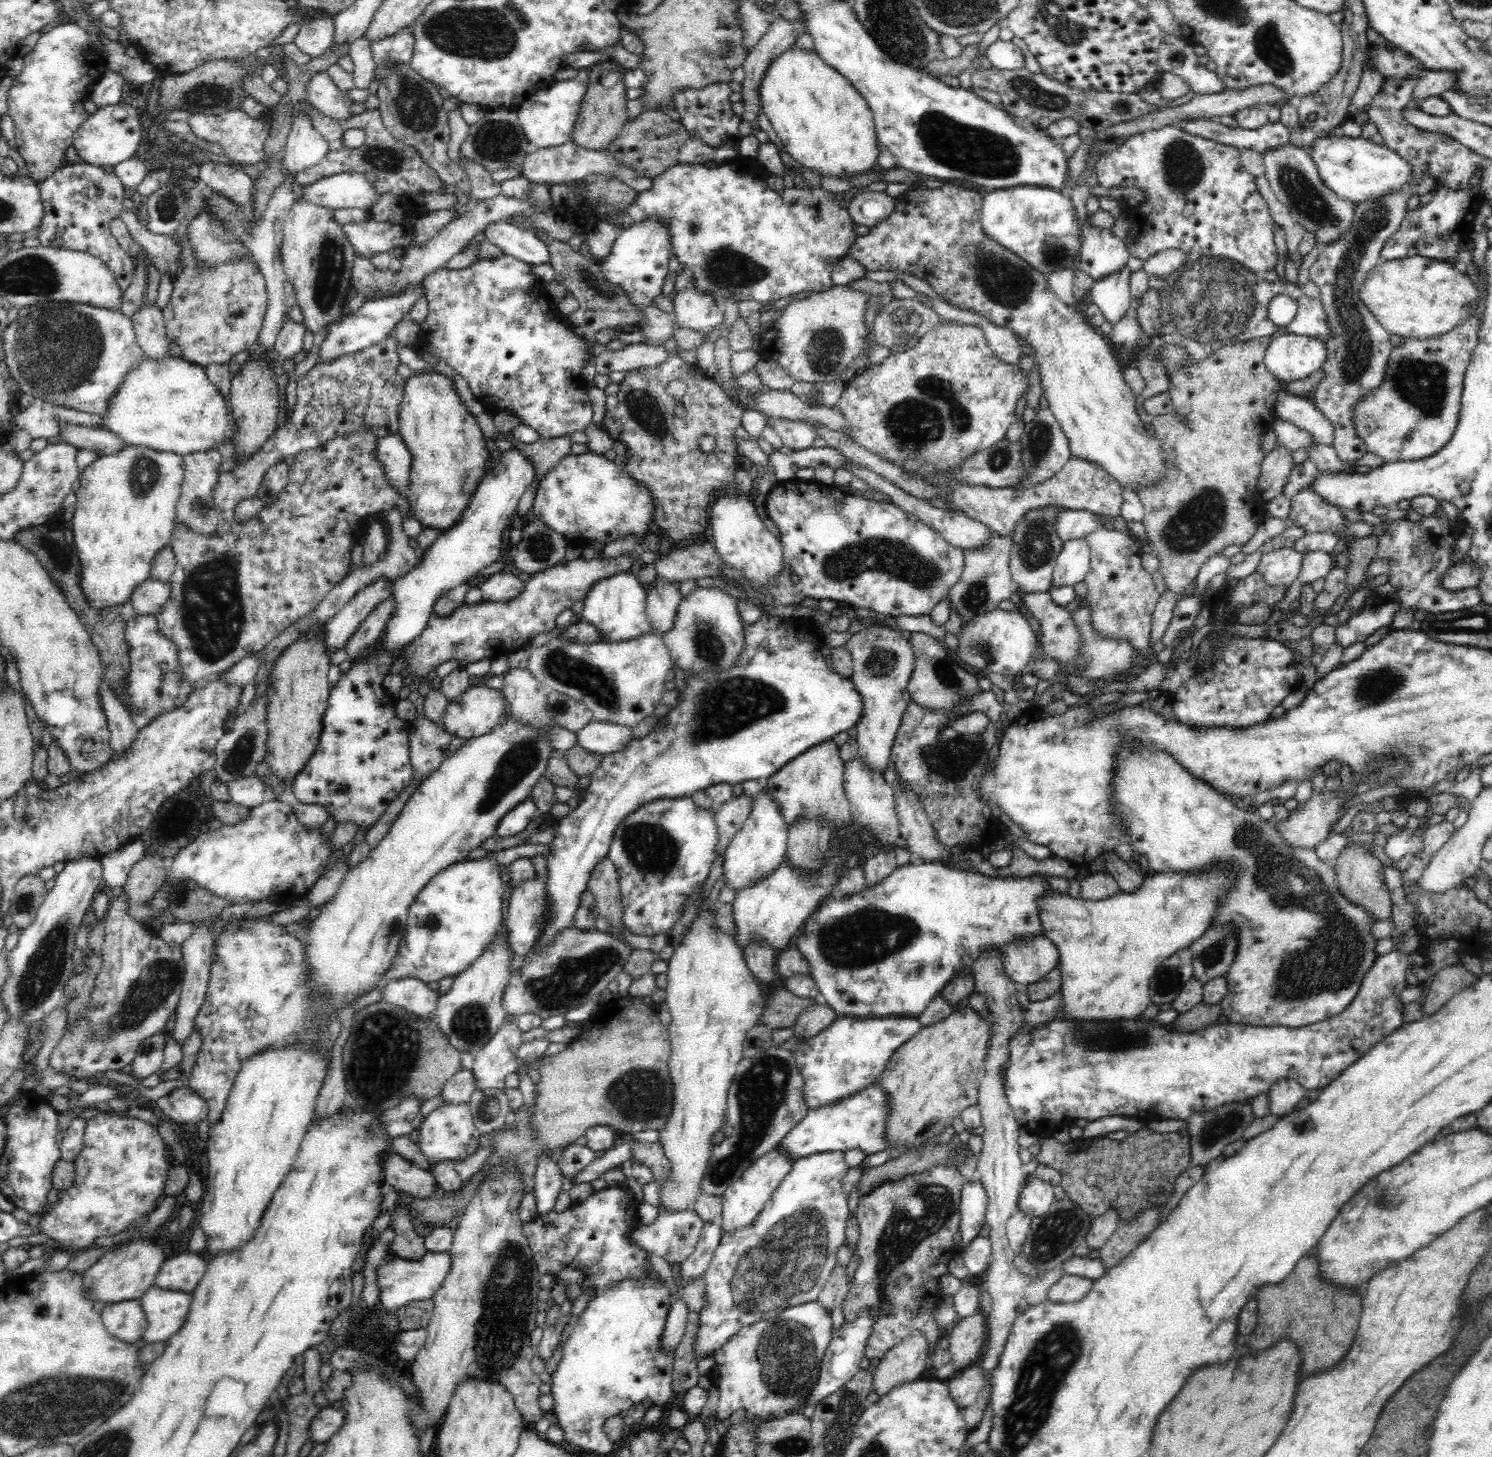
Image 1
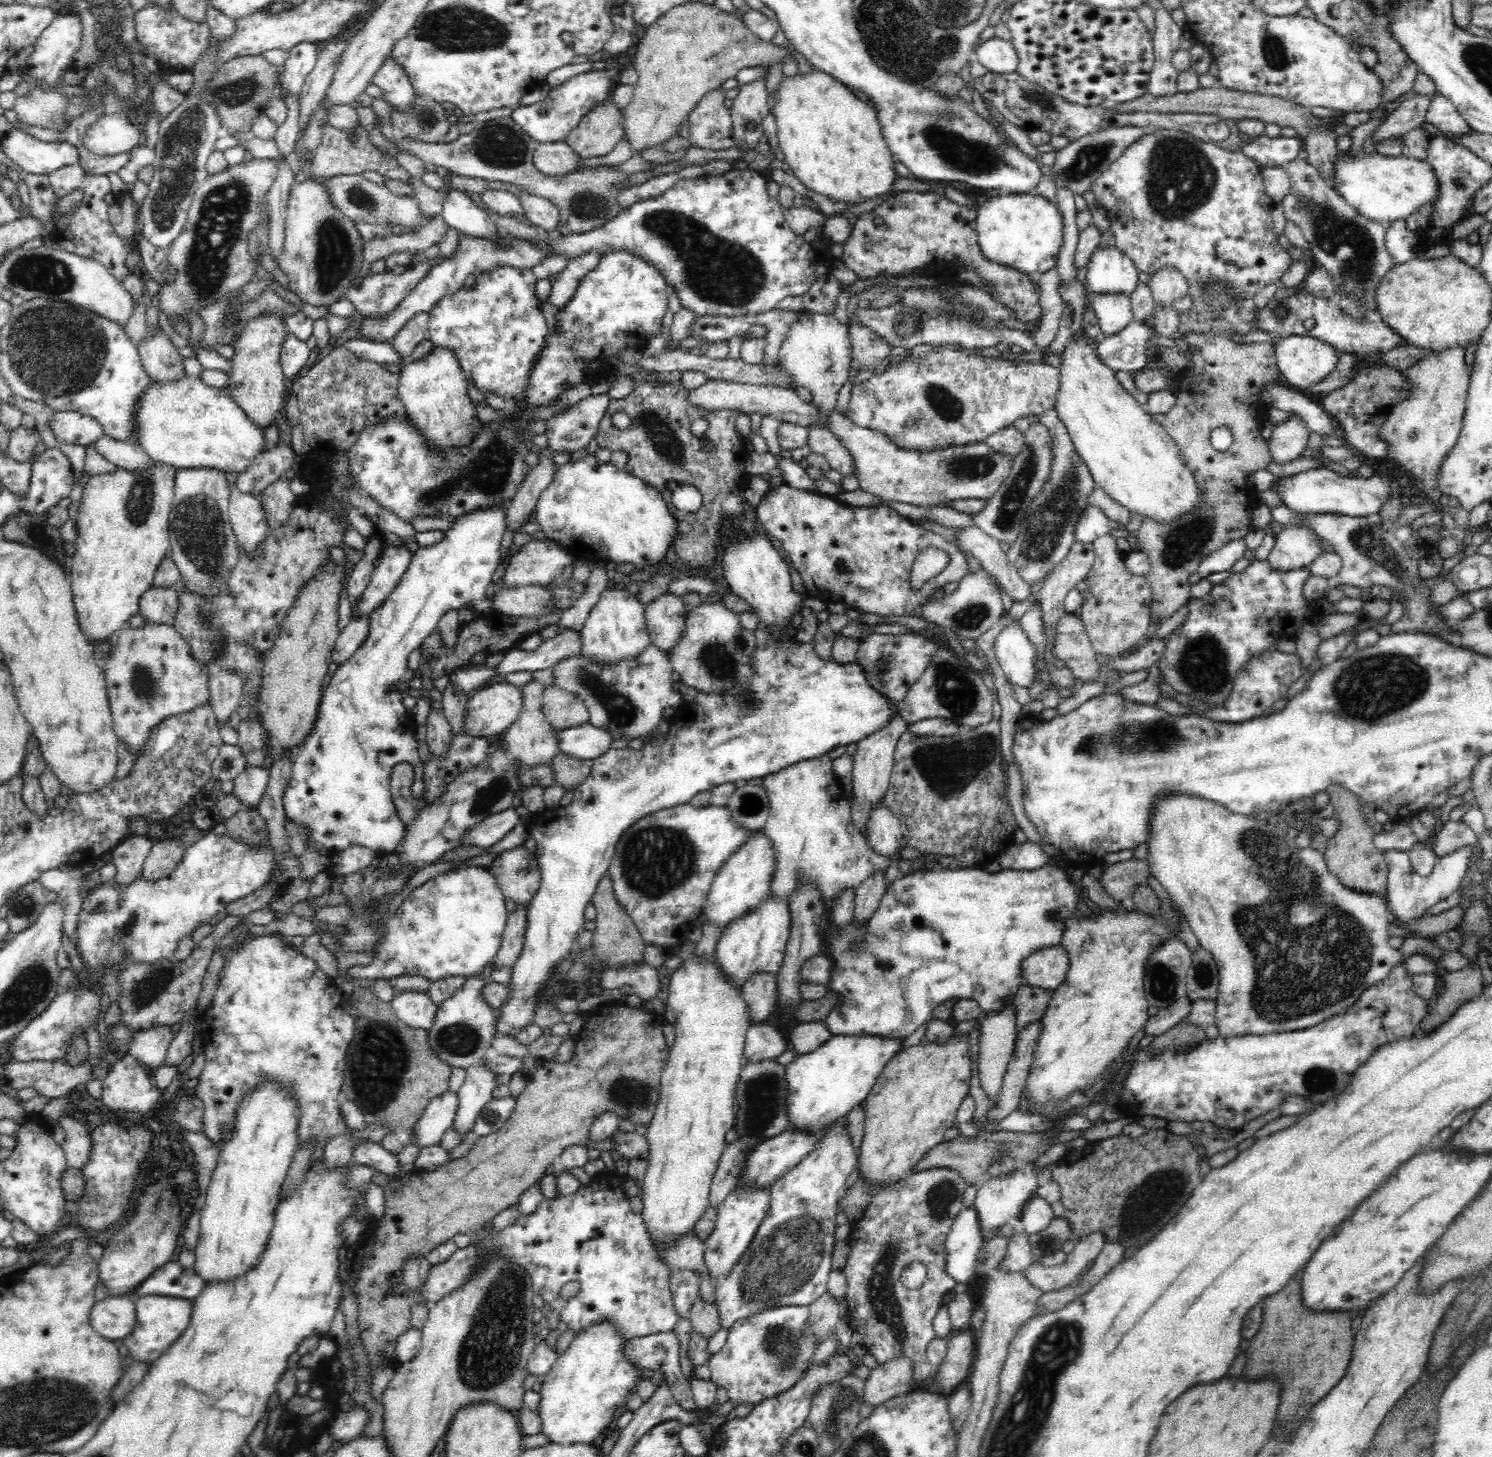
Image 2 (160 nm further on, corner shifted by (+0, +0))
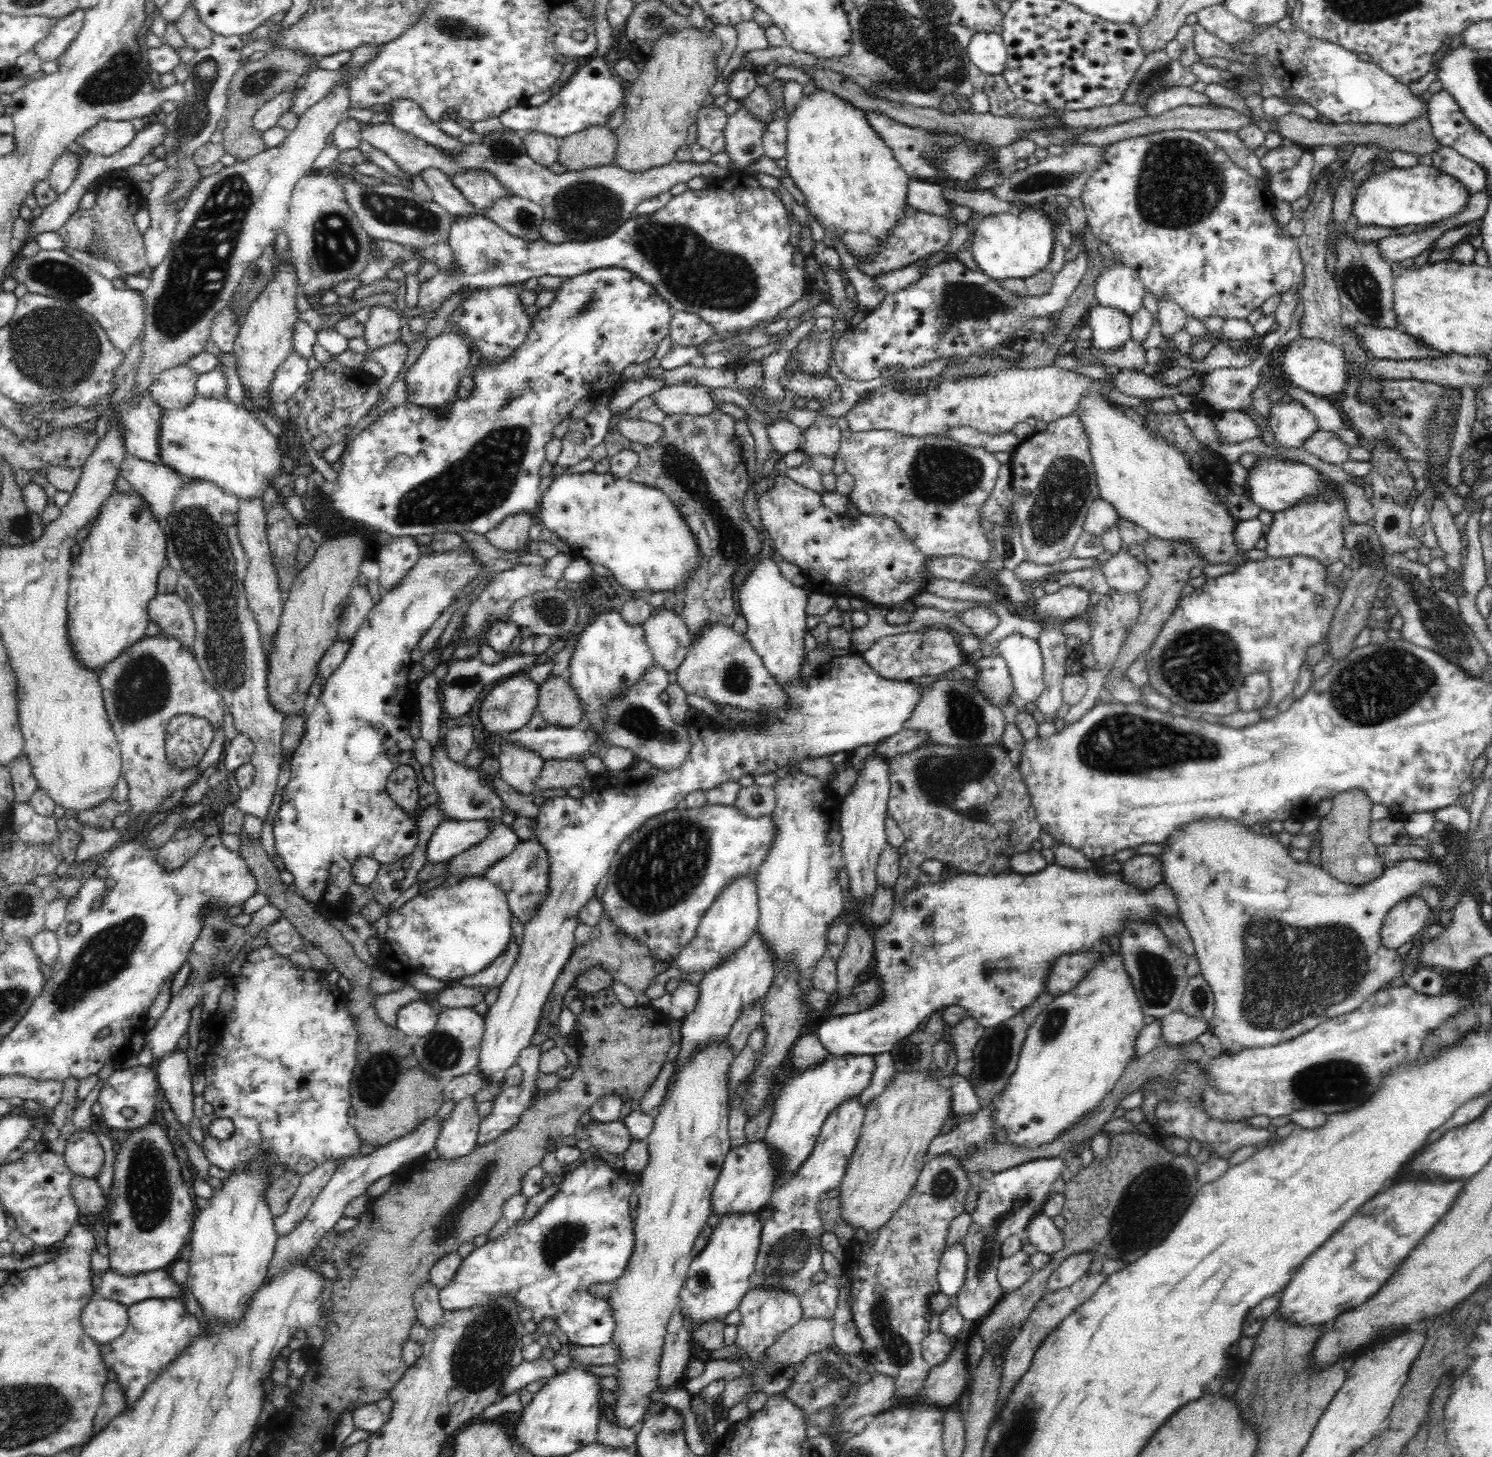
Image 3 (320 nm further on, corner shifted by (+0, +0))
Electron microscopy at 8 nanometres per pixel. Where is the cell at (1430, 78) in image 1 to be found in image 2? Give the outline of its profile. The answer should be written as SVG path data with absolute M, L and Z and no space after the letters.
M1417 93L1410 100L1405 100L1370 134L1372 144L1377 146L1383 140L1396 139L1414 128L1420 128L1425 122L1428 102L1430 97Z

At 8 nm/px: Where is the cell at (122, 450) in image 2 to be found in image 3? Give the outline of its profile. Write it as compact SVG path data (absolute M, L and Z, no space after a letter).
M128 453L122 461L121 476L132 485L133 493L146 502L148 513L161 526L174 510L183 477L166 465L142 461Z

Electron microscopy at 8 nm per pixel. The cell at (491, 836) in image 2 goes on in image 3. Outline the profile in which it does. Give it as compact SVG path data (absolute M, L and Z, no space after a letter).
M444 819L428 840L425 864L441 864L481 842L491 831L488 821L450 821Z

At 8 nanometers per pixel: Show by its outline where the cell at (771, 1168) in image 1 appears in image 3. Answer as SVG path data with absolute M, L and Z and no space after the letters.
M761 1212L728 1215L717 1220L707 1245L692 1259L689 1273L679 1296L679 1310L690 1326L691 1340L696 1329L704 1324L725 1322L728 1314L739 1310L741 1300L750 1290L750 1279L761 1243Z

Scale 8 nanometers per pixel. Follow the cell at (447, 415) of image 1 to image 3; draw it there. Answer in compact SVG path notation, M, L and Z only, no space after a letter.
M447 329L429 339L427 344L418 361L406 374L408 401L422 407L440 408L442 411L457 398L460 378L469 371L472 348L460 334Z

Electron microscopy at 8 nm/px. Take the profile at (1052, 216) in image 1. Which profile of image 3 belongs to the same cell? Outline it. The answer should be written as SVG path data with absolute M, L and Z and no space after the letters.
M1020 206L1009 213L979 219L972 242L973 258L980 271L994 280L1030 278L1046 268L1052 252L1050 206Z

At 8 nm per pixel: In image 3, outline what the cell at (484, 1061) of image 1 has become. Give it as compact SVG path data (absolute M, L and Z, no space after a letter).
M472 1097L462 1099L453 1108L450 1118L441 1123L434 1149L440 1159L457 1161L477 1147L477 1134L481 1123Z

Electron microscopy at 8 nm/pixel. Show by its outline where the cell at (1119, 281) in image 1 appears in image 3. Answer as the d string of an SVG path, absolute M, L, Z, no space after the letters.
M1100 304L1088 314L1091 345L1100 351L1120 350L1131 338L1131 320L1126 313Z

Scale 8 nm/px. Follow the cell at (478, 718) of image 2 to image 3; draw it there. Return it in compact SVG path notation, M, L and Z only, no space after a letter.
M523 670L501 680L484 700L479 704L478 720L482 722L484 732L488 736L497 736L499 733L510 733L525 727L535 715L539 702L539 684L530 678L528 672Z

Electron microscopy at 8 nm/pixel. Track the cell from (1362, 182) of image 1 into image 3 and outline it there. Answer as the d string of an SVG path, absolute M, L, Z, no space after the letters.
M1417 165L1412 168L1390 169L1385 173L1370 175L1358 188L1353 200L1353 218L1360 225L1383 226L1420 226L1457 217L1463 211L1469 198L1474 194L1458 178L1444 174L1436 167Z

